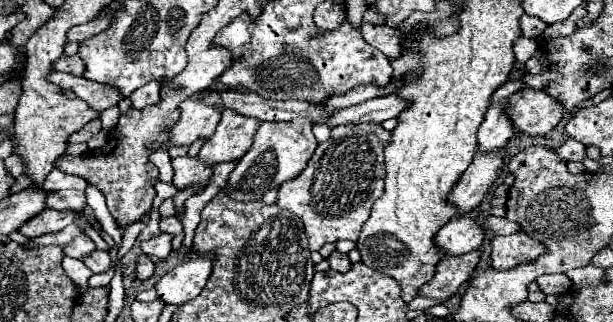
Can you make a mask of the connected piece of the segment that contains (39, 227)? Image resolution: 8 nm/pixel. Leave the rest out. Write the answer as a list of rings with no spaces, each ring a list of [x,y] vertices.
[[[45,208],[45,212],[39,212],[37,216],[33,216],[29,222],[25,222],[19,232],[23,236],[29,238],[37,238],[43,234],[51,234],[51,232],[59,232],[65,226],[73,224],[81,214],[71,212],[71,210],[49,210]]]

